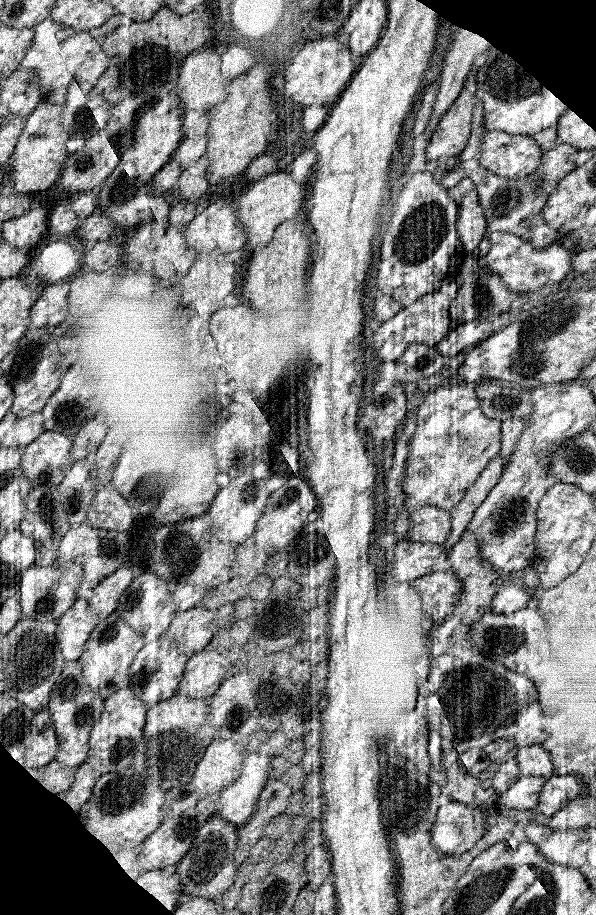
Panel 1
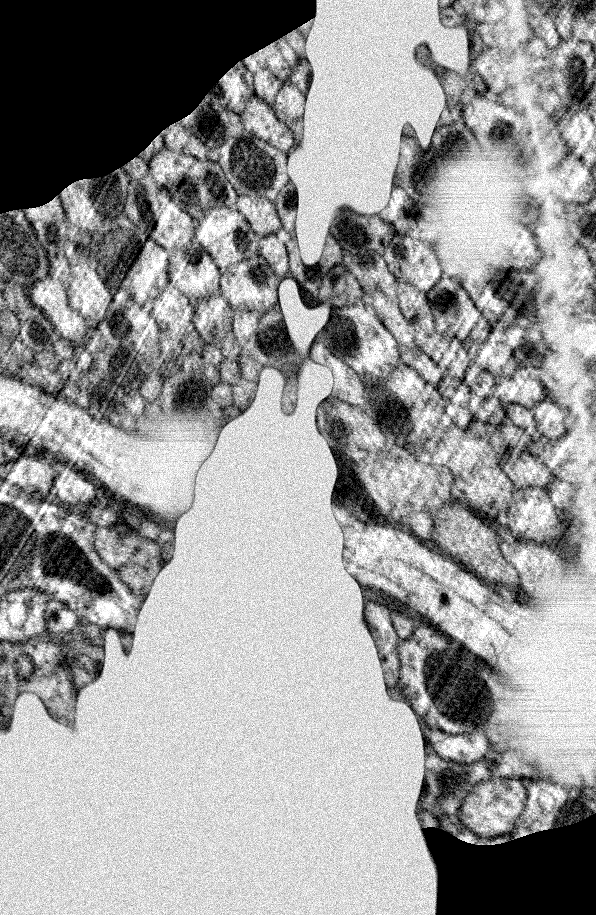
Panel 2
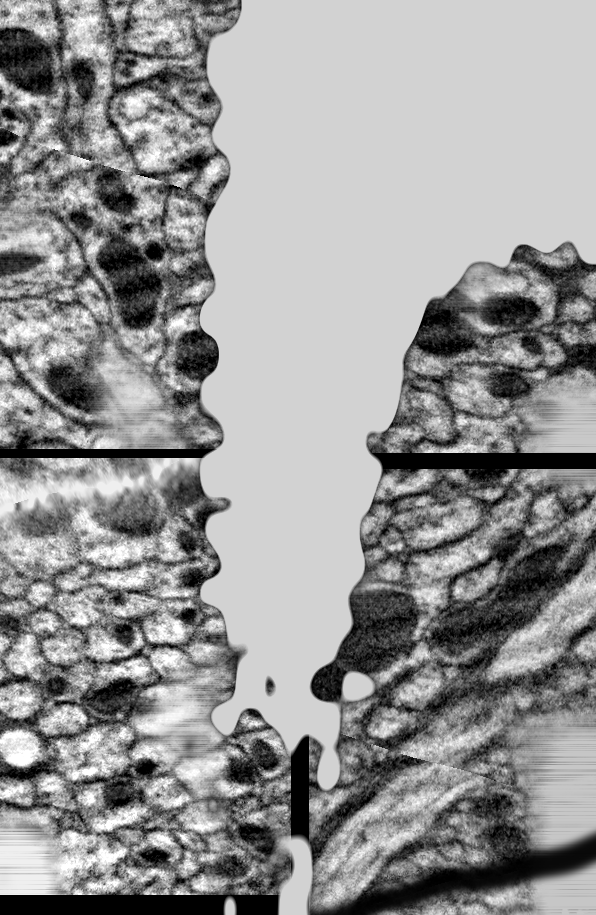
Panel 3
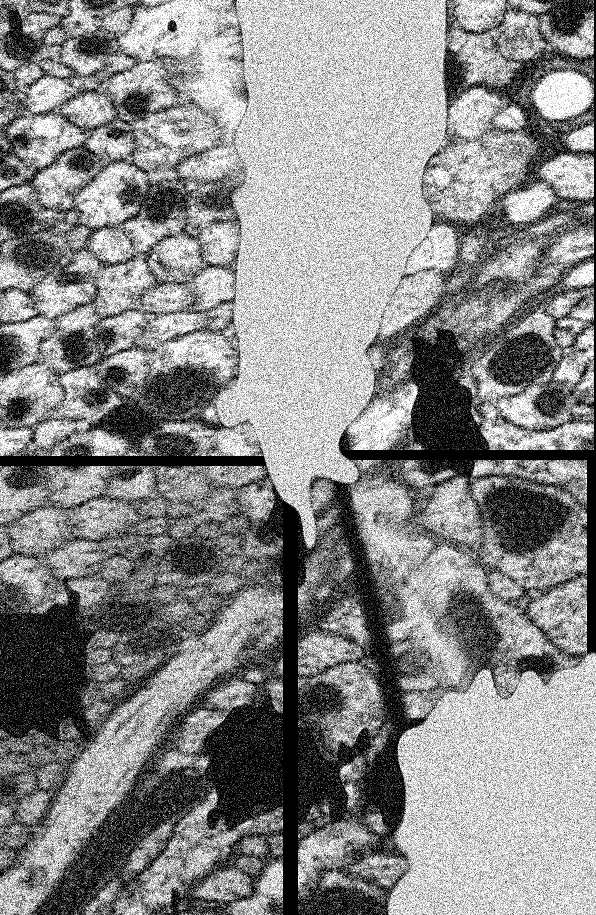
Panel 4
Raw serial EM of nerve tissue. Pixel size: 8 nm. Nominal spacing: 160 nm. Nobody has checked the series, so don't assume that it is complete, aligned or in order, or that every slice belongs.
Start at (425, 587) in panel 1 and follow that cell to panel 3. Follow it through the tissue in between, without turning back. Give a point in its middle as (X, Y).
(352, 761)

